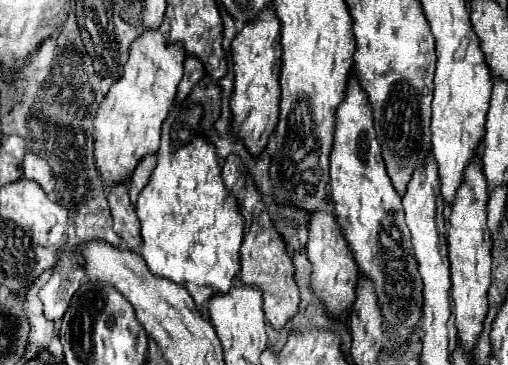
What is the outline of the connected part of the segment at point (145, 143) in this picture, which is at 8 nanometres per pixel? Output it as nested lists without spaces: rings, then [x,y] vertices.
[[[167,26],[149,28],[133,40],[123,74],[113,82],[95,114],[95,162],[107,184],[127,180],[137,162],[159,150],[161,124],[173,106],[177,84],[183,78],[183,48],[167,48]]]

